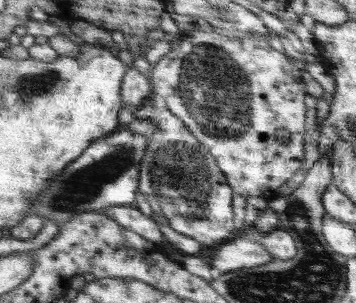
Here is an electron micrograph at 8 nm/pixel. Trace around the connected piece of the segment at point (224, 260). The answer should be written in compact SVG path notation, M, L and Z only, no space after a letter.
M239 237L231 240L230 243L223 244L223 247L215 249L213 253L215 255L211 259L206 259L211 267L210 272L213 278L228 271L259 267L274 260L260 243Z

